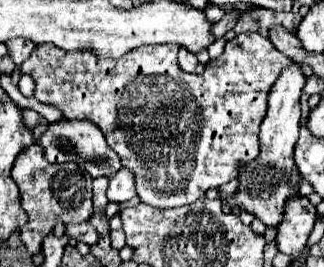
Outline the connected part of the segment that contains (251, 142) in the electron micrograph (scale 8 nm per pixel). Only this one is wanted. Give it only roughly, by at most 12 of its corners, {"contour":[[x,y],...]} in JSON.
{"contour":[[261,33],[201,75],[175,45],[37,45],[35,99],[93,121],[137,195],[183,207],[259,155],[291,59]]}

